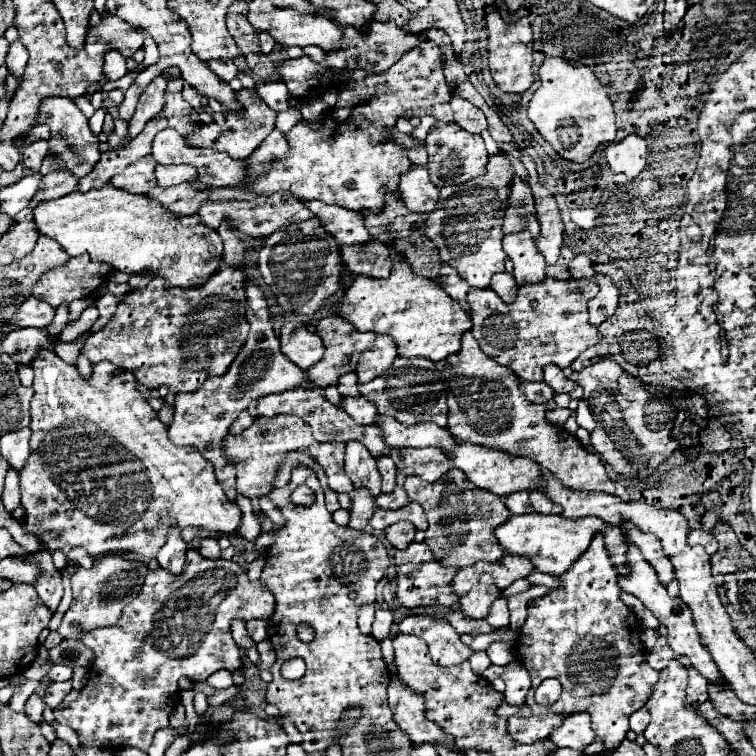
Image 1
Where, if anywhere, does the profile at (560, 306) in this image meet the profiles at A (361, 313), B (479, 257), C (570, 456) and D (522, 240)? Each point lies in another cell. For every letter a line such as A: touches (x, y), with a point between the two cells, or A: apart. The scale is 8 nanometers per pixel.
A: touches (471, 319)
B: touches (478, 286)
C: touches (486, 354)
D: touches (532, 282)

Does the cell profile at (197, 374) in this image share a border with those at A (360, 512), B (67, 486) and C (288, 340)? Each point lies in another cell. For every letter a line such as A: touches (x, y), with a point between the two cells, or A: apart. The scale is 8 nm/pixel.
A: apart
B: touches (121, 367)
C: apart

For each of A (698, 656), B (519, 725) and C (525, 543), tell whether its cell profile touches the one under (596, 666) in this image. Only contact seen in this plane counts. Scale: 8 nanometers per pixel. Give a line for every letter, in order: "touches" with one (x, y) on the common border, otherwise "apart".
A: touches (618, 583)
B: touches (557, 712)
C: touches (586, 550)

